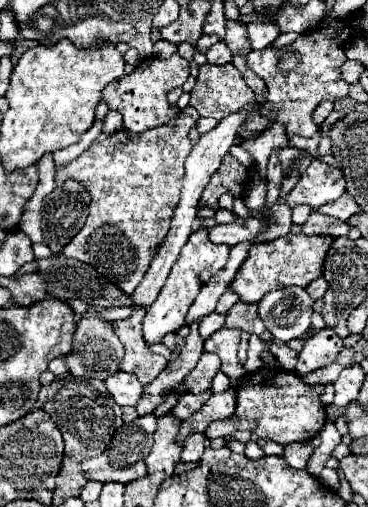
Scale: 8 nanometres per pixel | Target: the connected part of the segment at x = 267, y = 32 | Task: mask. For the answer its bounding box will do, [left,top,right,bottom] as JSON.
[248,20,280,50]

